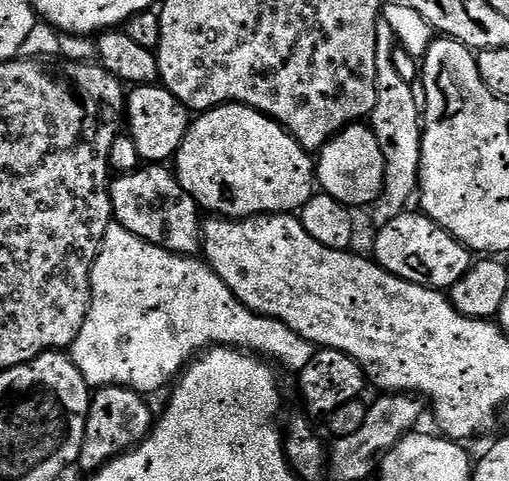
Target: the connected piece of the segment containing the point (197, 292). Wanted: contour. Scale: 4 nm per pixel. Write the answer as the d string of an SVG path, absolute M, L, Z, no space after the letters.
M116 222L110 223L105 231L101 249L93 263L91 294L89 313L71 346L71 355L79 374L83 374L93 390L114 384L133 388L142 394L157 392L165 383L168 385L194 359L195 354L214 346L248 350L292 374L301 373L303 366L311 362L315 351L310 340L295 334L282 320L260 316L239 302L227 282L212 272L204 259L168 252L131 234Z

